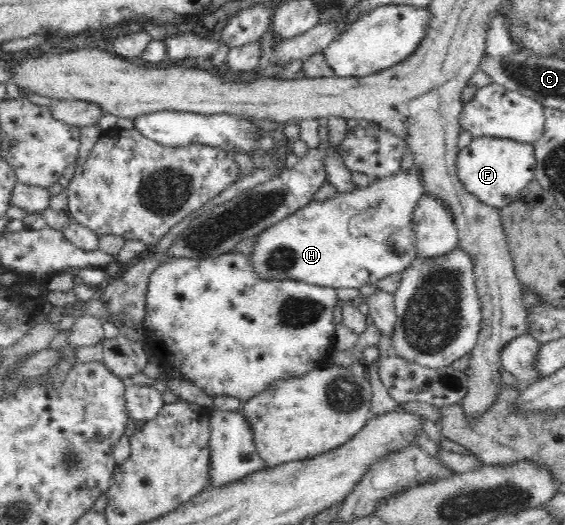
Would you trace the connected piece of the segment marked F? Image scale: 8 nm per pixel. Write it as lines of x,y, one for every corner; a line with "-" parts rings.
475,137
460,149
456,171
464,188
482,204
497,210
519,199
521,192
531,183
535,174
533,143
495,137

